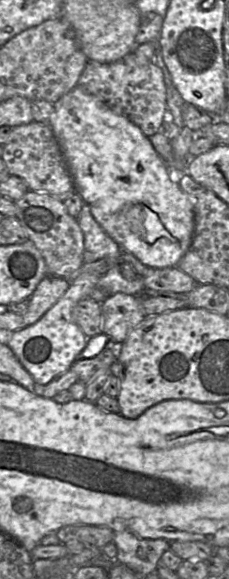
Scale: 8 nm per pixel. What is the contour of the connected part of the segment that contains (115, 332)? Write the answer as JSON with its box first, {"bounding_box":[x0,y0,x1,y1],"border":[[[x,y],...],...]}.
{"bounding_box":[101,292,145,344],"border":[[[117,292],[110,294],[101,302],[102,333],[108,335],[114,342],[122,344],[130,331],[135,328],[145,317],[137,295]]]}

